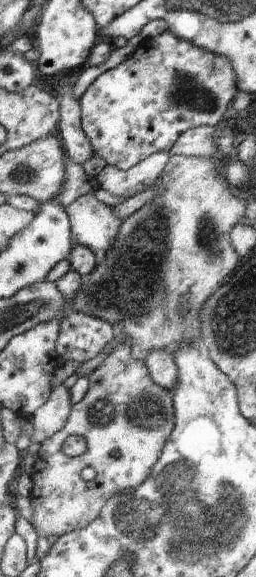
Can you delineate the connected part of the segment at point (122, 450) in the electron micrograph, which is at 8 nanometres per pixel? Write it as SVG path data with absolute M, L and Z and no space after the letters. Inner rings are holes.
M128 342L121 343L88 377L89 390L81 402L71 407L66 425L51 438L44 440L30 473L33 490L28 496L32 506L32 526L38 536L61 535L86 528L100 514L104 504L117 493L136 490L150 477L150 472L162 455L164 446L175 426L175 409L171 393L157 386L148 375L143 361L132 358ZM70 435L83 436L86 439L86 452L71 458L63 454L60 446ZM87 466L96 471L96 478L85 482L81 478L82 469Z

